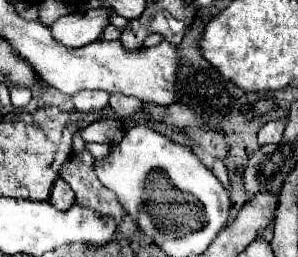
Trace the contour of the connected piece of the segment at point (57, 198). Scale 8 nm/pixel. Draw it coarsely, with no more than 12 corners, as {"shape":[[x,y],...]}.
{"shape":[[61,178],[53,184],[49,202],[57,210],[75,204],[75,194]]}

